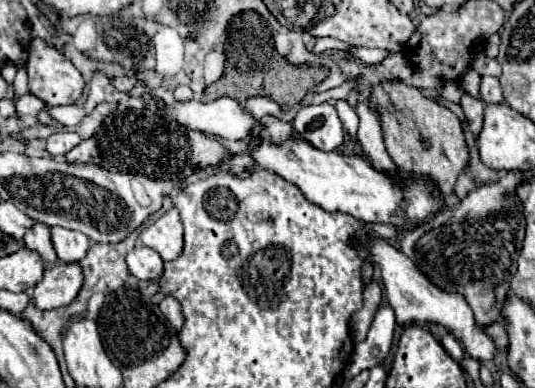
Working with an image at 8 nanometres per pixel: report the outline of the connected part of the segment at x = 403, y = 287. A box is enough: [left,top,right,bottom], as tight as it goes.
[370,240,496,362]

